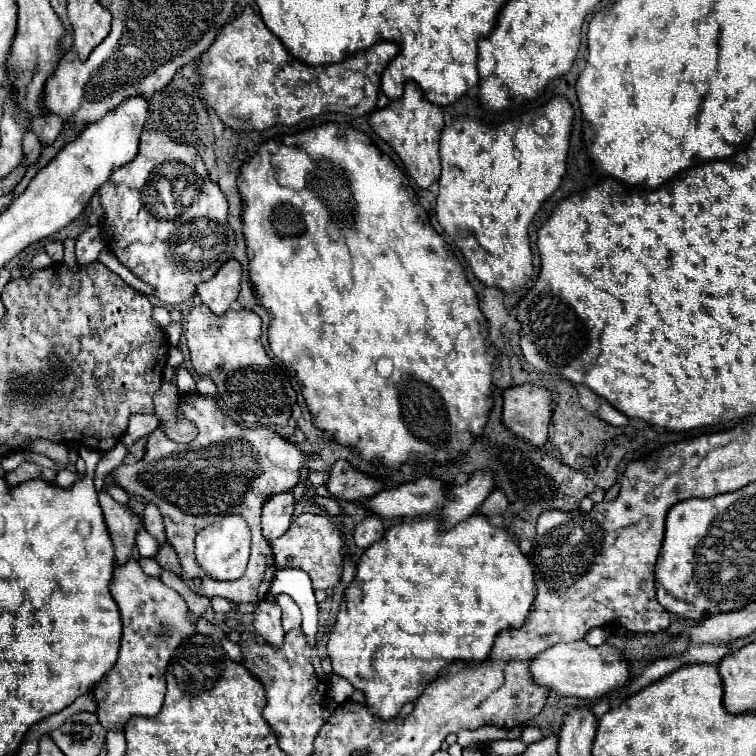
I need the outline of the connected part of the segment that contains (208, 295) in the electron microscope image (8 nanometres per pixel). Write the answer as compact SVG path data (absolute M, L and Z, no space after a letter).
M231 260L219 268L219 272L209 280L197 286L197 294L203 304L211 308L213 314L225 314L231 308L231 302L237 300L241 290L241 264Z

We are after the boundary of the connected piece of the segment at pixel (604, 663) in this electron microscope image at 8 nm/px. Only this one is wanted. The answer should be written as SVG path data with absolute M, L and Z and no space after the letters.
M585 640L551 646L549 650L541 652L535 660L531 660L529 670L537 684L547 686L549 690L559 692L563 696L575 696L587 700L597 700L603 694L615 690L617 686L623 686L631 676L627 658L623 656L621 650L617 650L611 644L589 646Z

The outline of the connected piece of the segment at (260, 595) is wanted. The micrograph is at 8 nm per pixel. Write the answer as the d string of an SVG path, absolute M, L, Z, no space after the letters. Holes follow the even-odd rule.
M193 394L193 396L185 396L181 398L181 412L193 420L199 428L199 436L189 442L189 444L175 444L173 440L169 440L161 428L157 428L149 440L147 440L147 452L143 456L143 460L139 460L133 466L117 466L111 472L111 478L117 486L121 486L125 492L129 494L137 494L143 496L147 502L153 502L161 514L163 514L163 522L165 522L165 532L167 532L167 542L177 550L179 554L179 562L181 562L181 580L193 590L193 578L201 580L201 586L197 586L197 590L193 590L199 596L221 596L227 598L231 602L251 602L257 604L261 600L265 600L267 592L269 592L269 584L271 578L275 574L275 562L273 562L273 552L269 542L263 538L261 534L261 508L263 504L279 494L279 492L289 492L297 482L299 482L299 466L307 464L309 454L301 452L299 446L287 442L283 436L279 436L277 432L269 430L269 428L245 428L241 424L237 424L235 420L231 420L229 416L225 416L213 398L201 396L201 394ZM223 514L241 514L251 532L253 532L253 544L251 544L251 558L247 564L245 574L239 580L233 582L217 582L213 580L209 574L206 574L201 566L197 564L195 556L193 556L193 542L195 536L201 528L205 528L207 524L213 524L215 520L219 520Z

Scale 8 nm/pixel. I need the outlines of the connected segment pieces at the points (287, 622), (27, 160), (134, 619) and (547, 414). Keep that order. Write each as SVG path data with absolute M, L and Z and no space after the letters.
M285 594L277 596L277 604L283 608L283 628L293 630L301 626L301 610L299 606Z
M26 131L22 140L22 148L23 164L29 166L38 160L42 151L42 142L32 131Z
M131 556L123 566L115 566L109 584L111 596L121 610L123 638L117 664L95 684L97 718L105 730L123 728L131 716L153 718L159 714L165 698L165 670L173 650L191 634L195 624L189 620L185 600L159 578L147 576L139 562Z
M537 384L503 390L503 424L531 444L543 446L551 424L551 392Z

